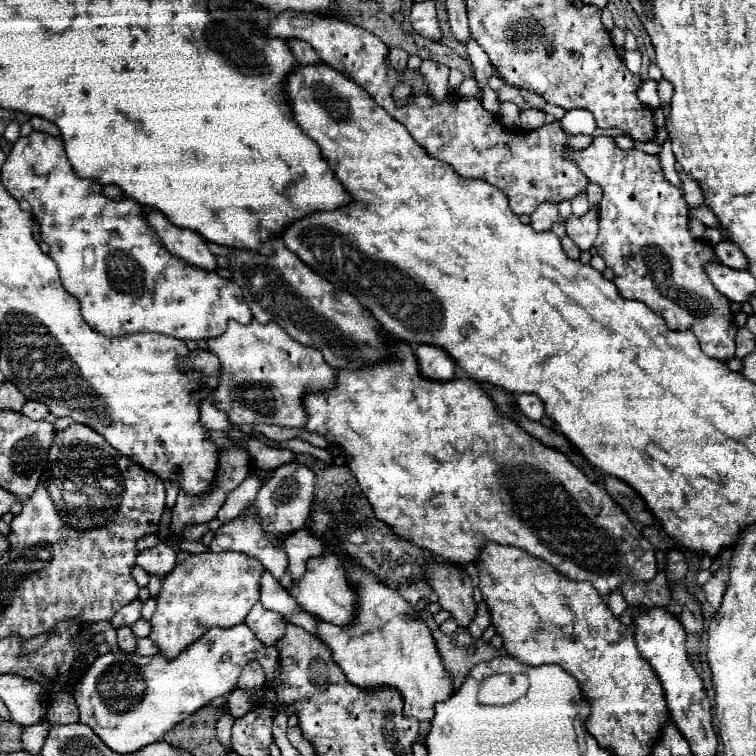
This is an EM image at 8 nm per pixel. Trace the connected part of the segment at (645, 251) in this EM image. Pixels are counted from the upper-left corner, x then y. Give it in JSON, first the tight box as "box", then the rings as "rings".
{"box":[575,136,737,360],"rings":[[[599,136],[591,142],[589,148],[575,154],[575,160],[581,172],[597,182],[603,190],[603,198],[599,204],[599,236],[595,240],[597,254],[605,260],[605,264],[615,272],[615,286],[621,296],[645,302],[653,312],[665,318],[671,330],[689,330],[697,336],[701,350],[717,360],[731,360],[735,356],[735,334],[737,324],[733,320],[731,302],[725,298],[709,276],[705,274],[705,264],[709,260],[719,262],[715,250],[705,240],[697,240],[689,234],[689,206],[683,200],[683,194],[677,186],[669,184],[663,178],[657,156],[645,154],[641,150],[619,150],[613,138]]]}

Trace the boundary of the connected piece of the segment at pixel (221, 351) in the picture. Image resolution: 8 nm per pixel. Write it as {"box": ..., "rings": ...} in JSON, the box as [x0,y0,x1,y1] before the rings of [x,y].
{"box":[207,320,335,428],"rings":[[[253,320],[247,326],[229,322],[227,330],[221,336],[207,340],[207,348],[221,360],[219,386],[211,394],[213,404],[219,410],[223,410],[227,414],[229,422],[235,426],[277,424],[277,426],[287,426],[287,428],[301,428],[307,424],[303,398],[311,392],[325,392],[335,386],[335,370],[329,364],[325,364],[321,352],[293,340],[283,328],[277,328],[277,324],[273,324],[273,322],[259,324],[257,320]]]}

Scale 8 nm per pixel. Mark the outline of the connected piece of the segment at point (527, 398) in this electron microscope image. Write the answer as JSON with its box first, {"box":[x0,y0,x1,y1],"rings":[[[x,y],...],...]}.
{"box":[517,394,545,420],"rings":[[[521,394],[521,396],[517,396],[517,404],[529,420],[541,420],[545,414],[543,402],[537,394]]]}

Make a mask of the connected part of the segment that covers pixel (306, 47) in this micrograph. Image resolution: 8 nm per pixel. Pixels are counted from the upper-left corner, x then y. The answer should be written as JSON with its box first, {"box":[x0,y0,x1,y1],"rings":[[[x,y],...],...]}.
{"box":[287,38,321,66],"rings":[[[295,38],[289,40],[287,44],[289,44],[289,48],[295,54],[295,58],[297,58],[299,64],[307,66],[307,64],[319,64],[321,62],[321,58],[317,56],[317,52],[311,48],[311,44],[307,44],[303,40],[295,40]]]}

